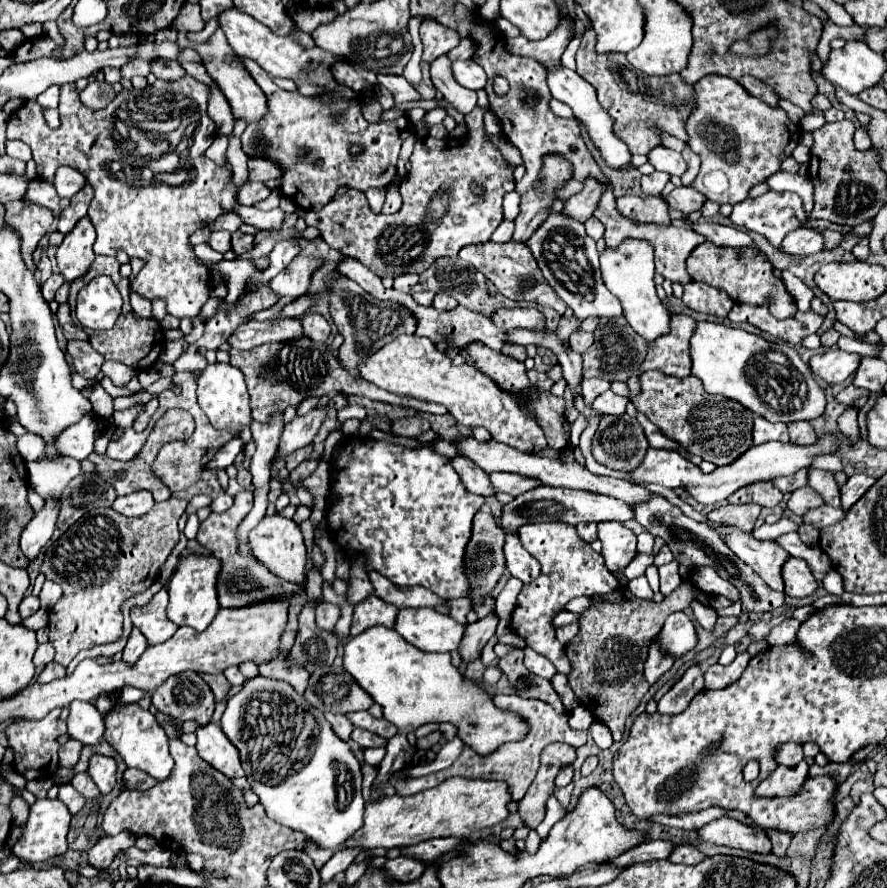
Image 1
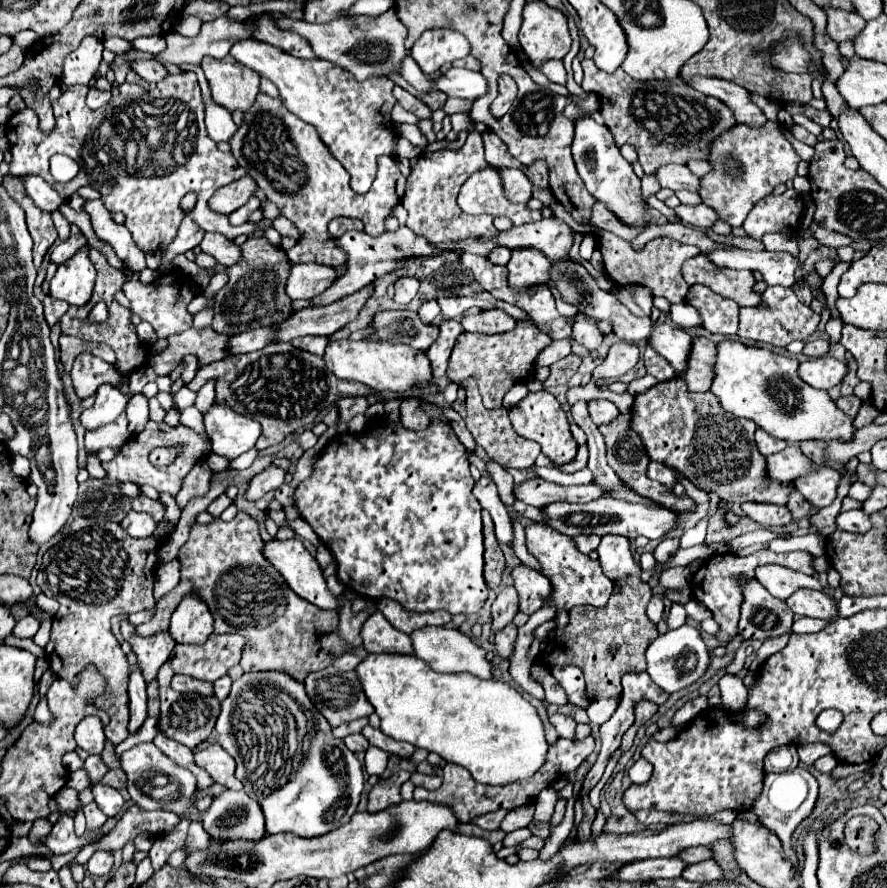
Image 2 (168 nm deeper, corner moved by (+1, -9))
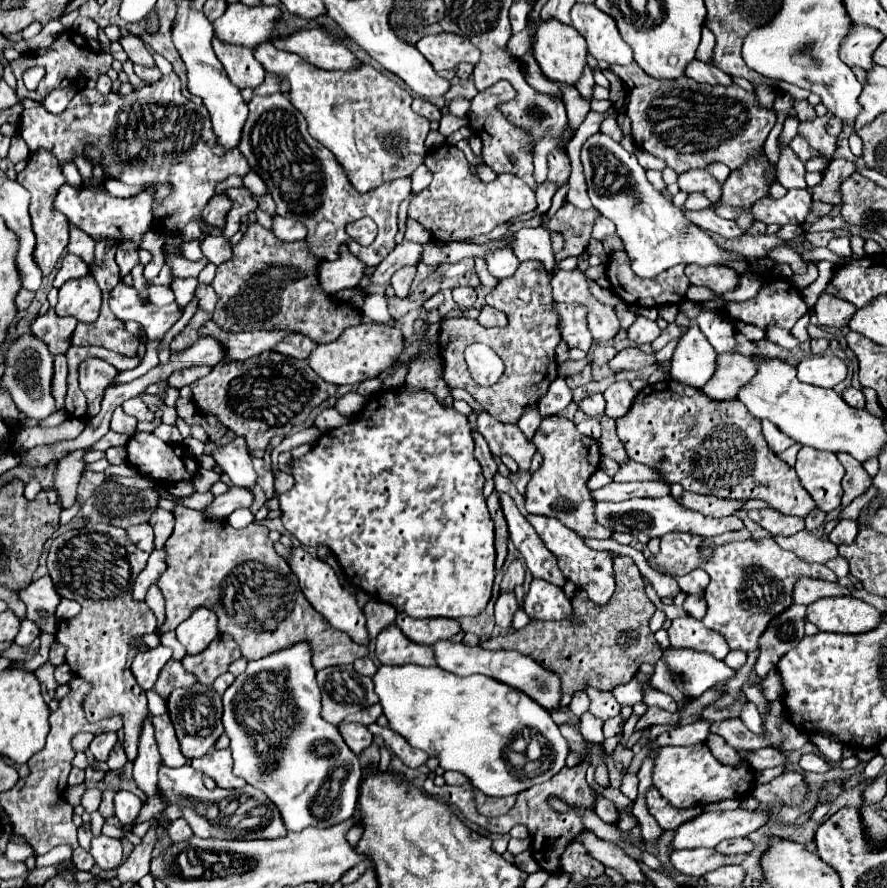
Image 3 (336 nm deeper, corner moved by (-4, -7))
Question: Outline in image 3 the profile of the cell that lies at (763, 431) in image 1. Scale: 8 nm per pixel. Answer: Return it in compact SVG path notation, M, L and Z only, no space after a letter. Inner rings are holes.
M763 420L763 436L765 436L769 448L771 448L775 454L781 454L783 450L787 450L789 446L795 444L793 438L789 438L787 434L783 434L783 432L781 432L773 422L769 422L769 420Z

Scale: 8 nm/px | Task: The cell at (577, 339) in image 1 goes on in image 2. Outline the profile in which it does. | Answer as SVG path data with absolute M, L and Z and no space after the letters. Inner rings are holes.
M580 316L580 318L574 322L574 326L572 326L572 338L574 338L578 344L582 344L584 348L588 348L590 352L596 350L596 348L602 344L602 332L598 330L598 326L592 324L592 322L588 322L588 320L582 318L582 316Z

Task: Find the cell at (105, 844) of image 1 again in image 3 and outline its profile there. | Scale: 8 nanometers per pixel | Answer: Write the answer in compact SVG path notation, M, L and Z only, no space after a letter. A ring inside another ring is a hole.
M105 834L93 836L89 854L95 858L95 862L97 862L97 866L101 870L113 870L113 868L117 868L123 862L123 846L121 846L121 840L109 838Z

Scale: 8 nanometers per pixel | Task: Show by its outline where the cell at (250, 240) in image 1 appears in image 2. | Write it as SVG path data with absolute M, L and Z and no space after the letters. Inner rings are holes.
M206 232L204 240L200 242L200 248L206 254L212 254L224 266L232 266L242 258L240 246L236 246L232 240L224 238L222 234L216 234L216 232Z

